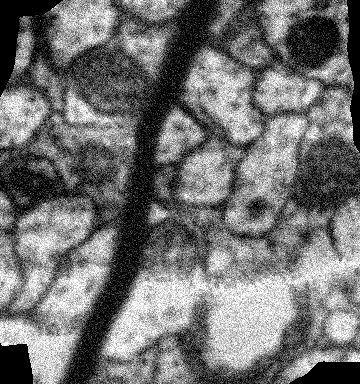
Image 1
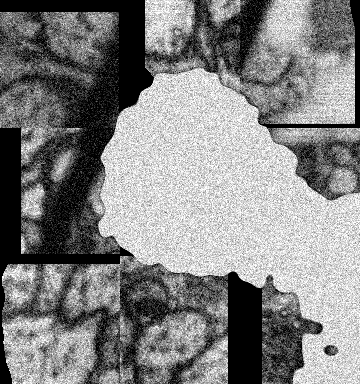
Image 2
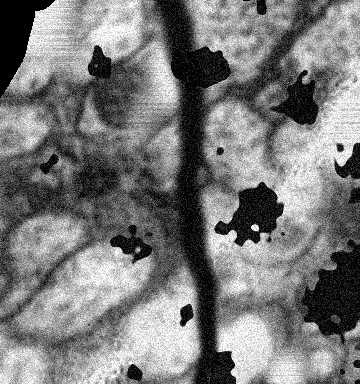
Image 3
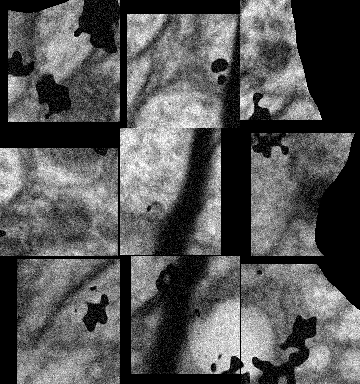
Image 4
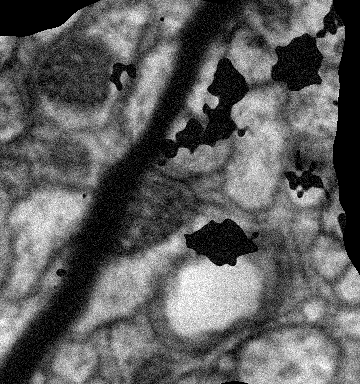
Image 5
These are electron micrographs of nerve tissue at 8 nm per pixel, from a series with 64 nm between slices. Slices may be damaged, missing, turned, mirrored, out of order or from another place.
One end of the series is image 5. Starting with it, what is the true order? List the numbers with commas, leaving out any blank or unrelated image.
5, 4, 2, 1, 3

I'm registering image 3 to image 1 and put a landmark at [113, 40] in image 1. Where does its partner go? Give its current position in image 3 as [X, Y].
[141, 50]

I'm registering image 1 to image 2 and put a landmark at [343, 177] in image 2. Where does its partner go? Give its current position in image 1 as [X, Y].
[348, 316]

